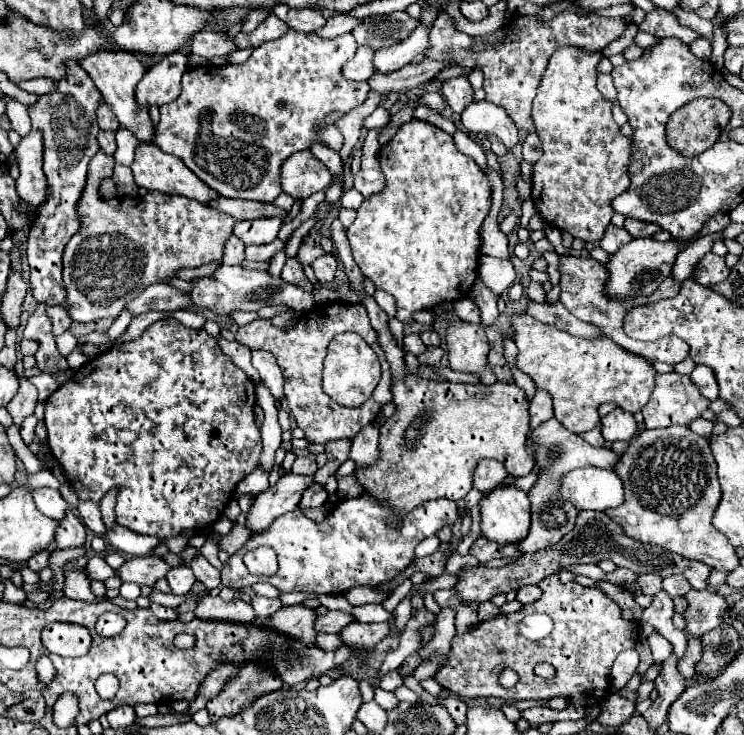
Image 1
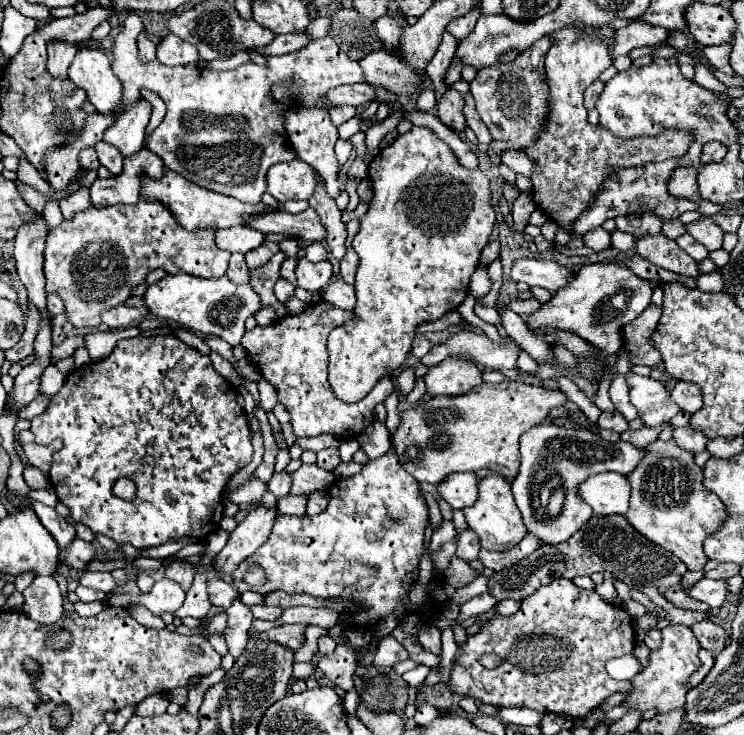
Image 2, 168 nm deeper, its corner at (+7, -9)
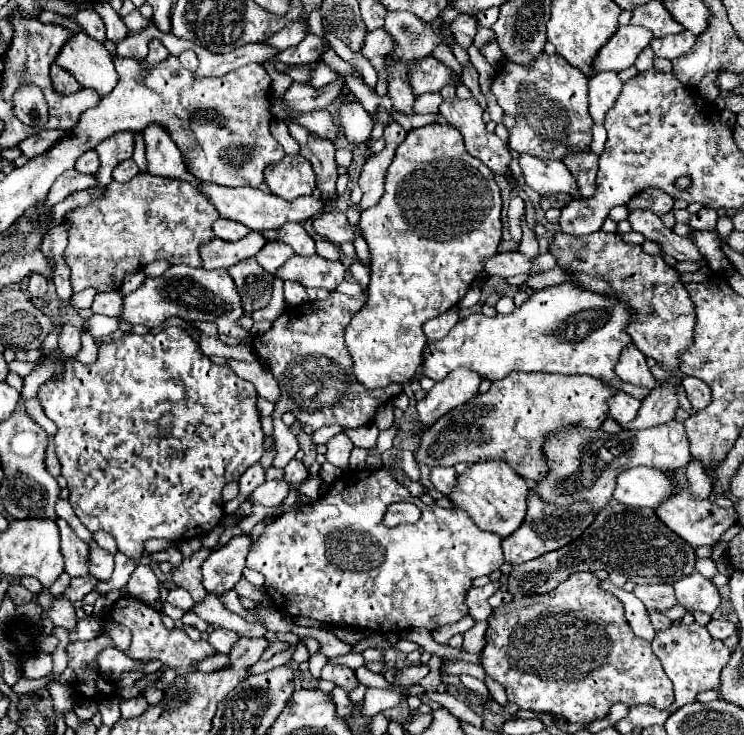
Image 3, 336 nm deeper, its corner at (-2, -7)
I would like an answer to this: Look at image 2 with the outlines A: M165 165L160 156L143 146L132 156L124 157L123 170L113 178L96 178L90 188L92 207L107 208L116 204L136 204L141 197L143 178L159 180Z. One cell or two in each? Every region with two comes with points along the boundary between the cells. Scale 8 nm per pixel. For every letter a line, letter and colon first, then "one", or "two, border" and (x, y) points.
A: one

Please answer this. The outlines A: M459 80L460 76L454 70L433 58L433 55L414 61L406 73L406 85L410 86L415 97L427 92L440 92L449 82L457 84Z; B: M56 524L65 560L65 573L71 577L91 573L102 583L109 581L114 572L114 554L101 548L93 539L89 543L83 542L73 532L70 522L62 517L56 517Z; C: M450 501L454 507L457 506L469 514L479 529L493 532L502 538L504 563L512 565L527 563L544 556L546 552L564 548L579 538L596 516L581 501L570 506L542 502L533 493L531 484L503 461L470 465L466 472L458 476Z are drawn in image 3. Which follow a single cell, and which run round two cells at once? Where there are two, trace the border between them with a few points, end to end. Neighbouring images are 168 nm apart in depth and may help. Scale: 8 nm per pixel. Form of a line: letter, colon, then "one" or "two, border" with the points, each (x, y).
A: one
B: two, border (88, 543), (87, 566), (89, 572)
C: two, border (530, 488), (523, 523), (513, 533), (502, 539)

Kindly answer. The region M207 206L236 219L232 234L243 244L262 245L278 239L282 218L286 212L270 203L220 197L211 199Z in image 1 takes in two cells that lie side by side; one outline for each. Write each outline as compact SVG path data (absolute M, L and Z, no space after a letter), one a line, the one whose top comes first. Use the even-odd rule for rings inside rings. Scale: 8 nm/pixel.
M228 197L211 199L207 206L231 215L236 222L271 217L283 218L286 215L285 211L270 203Z
M276 217L244 220L235 223L232 234L239 237L243 244L262 245L278 239L281 225L282 218Z

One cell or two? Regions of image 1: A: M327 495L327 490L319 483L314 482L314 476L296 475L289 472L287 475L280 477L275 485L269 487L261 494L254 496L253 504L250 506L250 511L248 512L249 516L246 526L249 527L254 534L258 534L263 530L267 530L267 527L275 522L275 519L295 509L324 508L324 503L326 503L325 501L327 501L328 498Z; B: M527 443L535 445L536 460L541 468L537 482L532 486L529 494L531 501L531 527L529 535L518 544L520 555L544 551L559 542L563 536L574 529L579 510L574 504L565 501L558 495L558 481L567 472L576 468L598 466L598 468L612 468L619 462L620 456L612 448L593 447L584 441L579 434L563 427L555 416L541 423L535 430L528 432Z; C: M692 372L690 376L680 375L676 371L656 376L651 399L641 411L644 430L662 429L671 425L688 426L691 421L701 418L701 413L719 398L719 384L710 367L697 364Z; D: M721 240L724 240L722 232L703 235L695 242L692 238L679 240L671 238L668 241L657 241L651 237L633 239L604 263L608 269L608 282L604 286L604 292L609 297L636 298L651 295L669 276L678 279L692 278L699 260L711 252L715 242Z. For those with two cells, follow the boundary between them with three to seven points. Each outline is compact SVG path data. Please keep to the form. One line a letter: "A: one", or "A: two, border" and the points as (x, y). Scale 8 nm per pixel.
A: two, border (314, 483), (302, 493), (297, 505), (298, 508)
B: one
C: two, border (690, 376), (690, 380), (695, 388), (711, 401)
D: two, border (694, 242), (687, 245), (676, 256), (672, 264), (672, 275)

